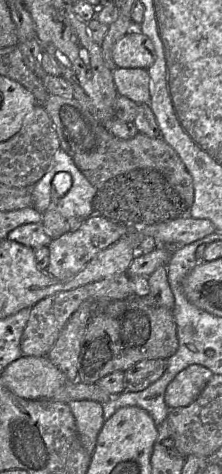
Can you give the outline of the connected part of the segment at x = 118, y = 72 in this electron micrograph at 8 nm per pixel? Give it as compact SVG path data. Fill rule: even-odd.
M116 68L113 79L118 95L126 96L137 104L149 104L151 80L144 68Z

